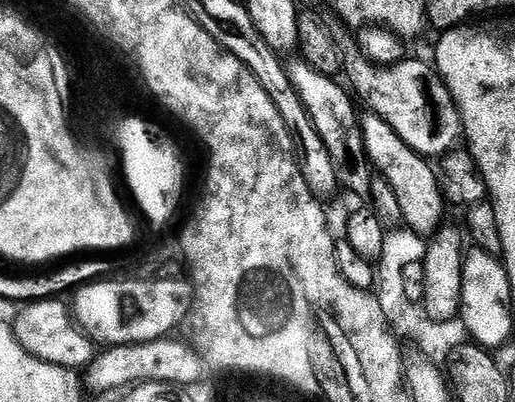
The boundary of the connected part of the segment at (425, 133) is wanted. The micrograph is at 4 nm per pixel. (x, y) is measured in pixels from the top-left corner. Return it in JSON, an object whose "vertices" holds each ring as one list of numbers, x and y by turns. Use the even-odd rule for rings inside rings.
{"vertices":[[358,46,342,56,342,74,347,74,350,90,367,102,366,110,379,115,418,155,442,157,456,146,461,135,459,110,447,86,430,62,404,61,394,65,372,62],[359,95,360,97,359,97]]}

